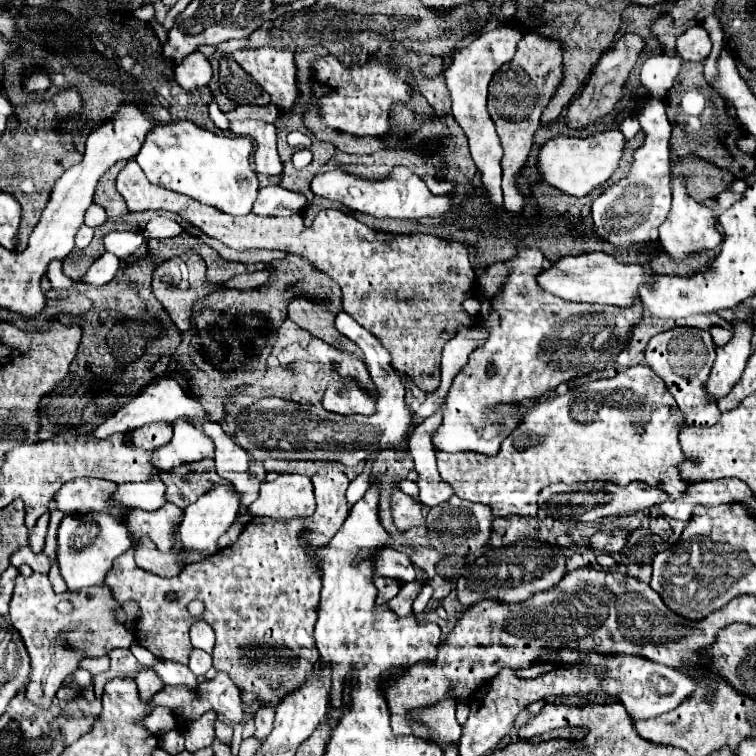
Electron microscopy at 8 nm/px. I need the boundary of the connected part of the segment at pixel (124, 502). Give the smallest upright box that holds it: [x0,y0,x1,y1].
[112,477,164,511]

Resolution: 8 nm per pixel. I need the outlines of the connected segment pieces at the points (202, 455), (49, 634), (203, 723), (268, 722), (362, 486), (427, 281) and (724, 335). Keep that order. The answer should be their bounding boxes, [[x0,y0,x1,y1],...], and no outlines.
[[152,419,214,471],[10,573,134,709],[184,711,218,751],[254,707,274,741],[346,459,374,505],[118,161,476,393],[710,327,732,347]]

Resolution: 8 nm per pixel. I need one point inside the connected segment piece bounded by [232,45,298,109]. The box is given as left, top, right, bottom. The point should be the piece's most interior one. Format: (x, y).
(274, 70)

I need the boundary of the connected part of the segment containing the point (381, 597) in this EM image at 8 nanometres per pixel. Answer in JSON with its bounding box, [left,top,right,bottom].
[376,579,400,603]

